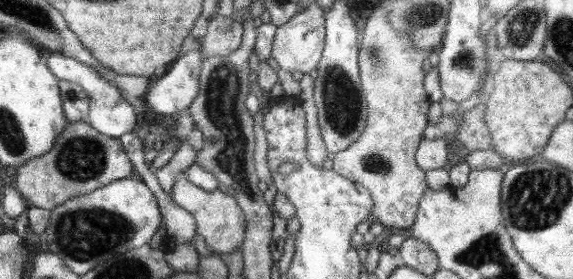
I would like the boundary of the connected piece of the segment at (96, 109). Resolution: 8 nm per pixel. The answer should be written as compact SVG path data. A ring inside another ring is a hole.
M49 52L45 54L49 69L59 78L59 80L69 80L79 84L89 96L89 112L86 121L94 130L100 134L119 138L123 134L132 133L136 126L138 116L134 107L122 96L119 88L107 79L104 79L94 68L78 62L78 60L60 53Z

